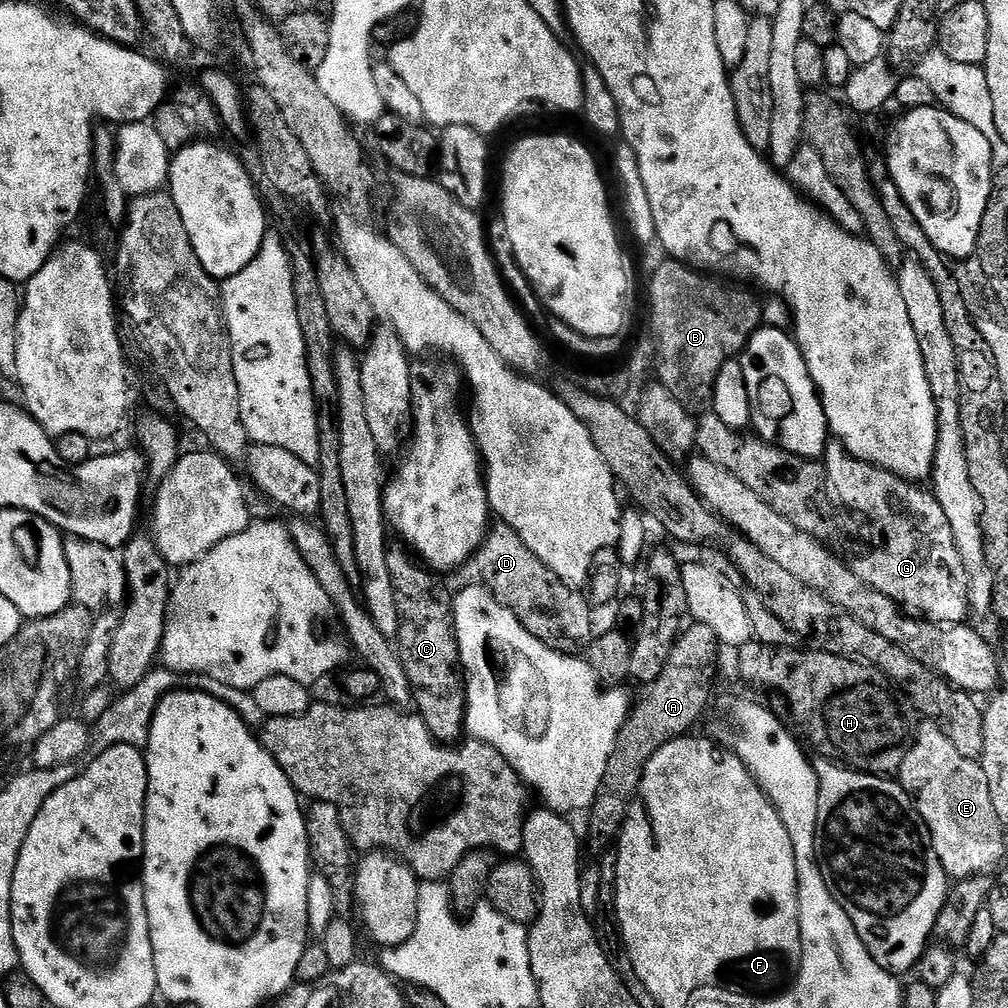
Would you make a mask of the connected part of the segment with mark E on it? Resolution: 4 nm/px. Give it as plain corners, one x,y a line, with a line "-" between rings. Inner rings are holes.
927,722
921,725
920,733
917,736
915,733
914,743
909,747
900,767
898,783
904,793
910,797
915,815
922,821
930,837
932,851
940,859
940,865
953,881
966,880
969,876
995,873
1005,863
1003,830
1005,827
994,814
994,806
990,802
990,786
986,786
984,771
977,761
964,760
962,754
958,754
954,746
950,746
946,734
942,734
938,726

